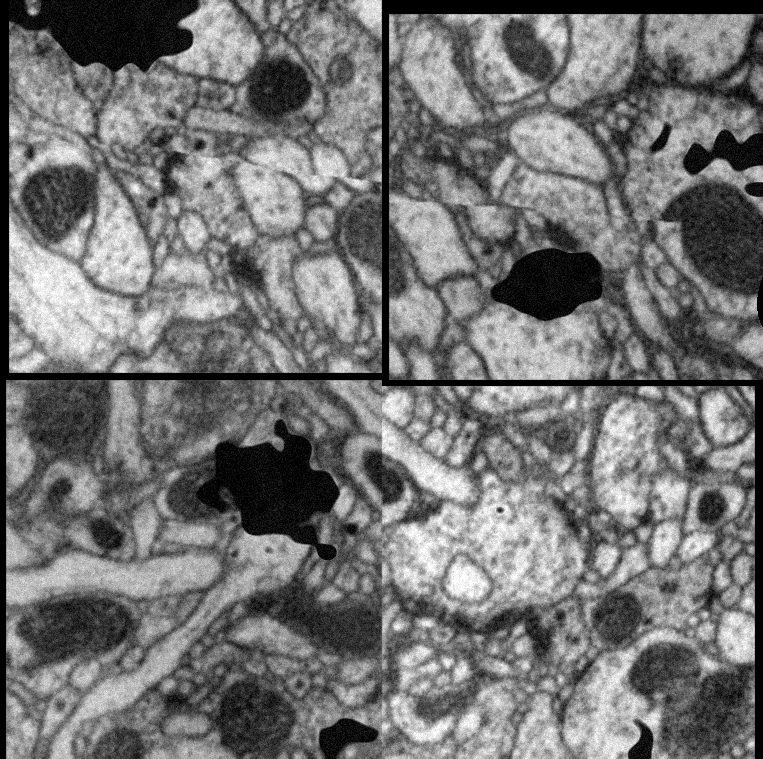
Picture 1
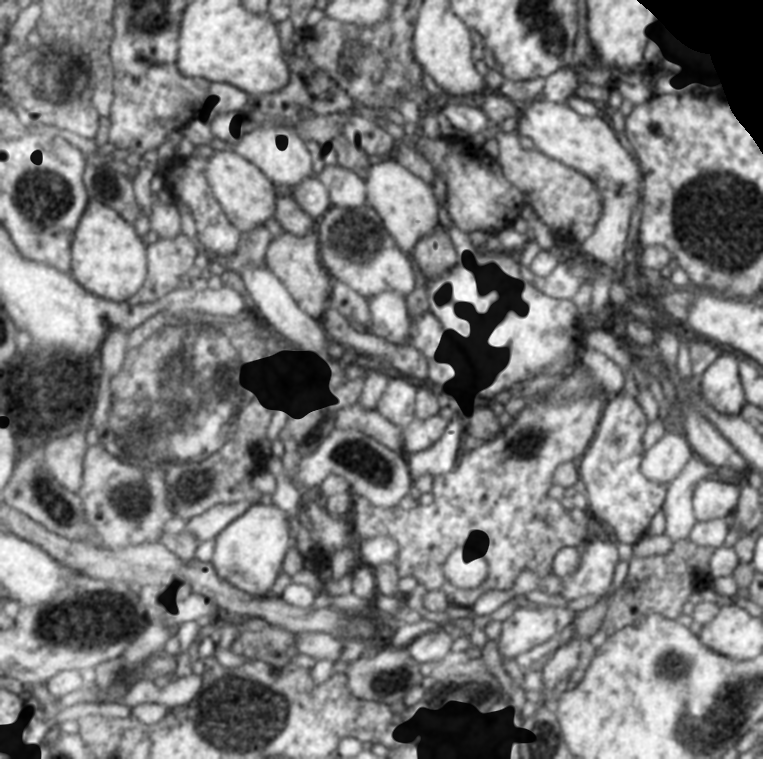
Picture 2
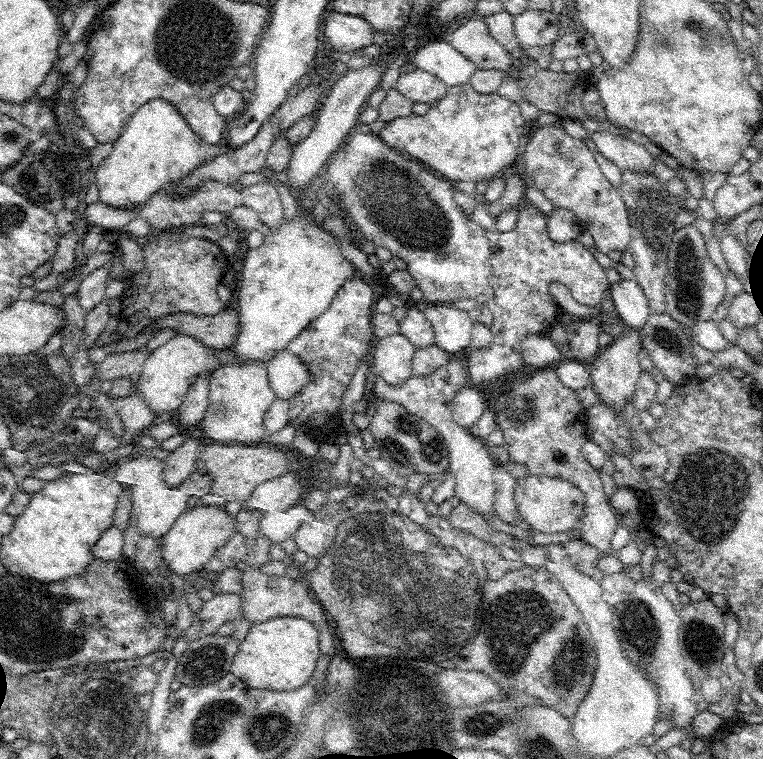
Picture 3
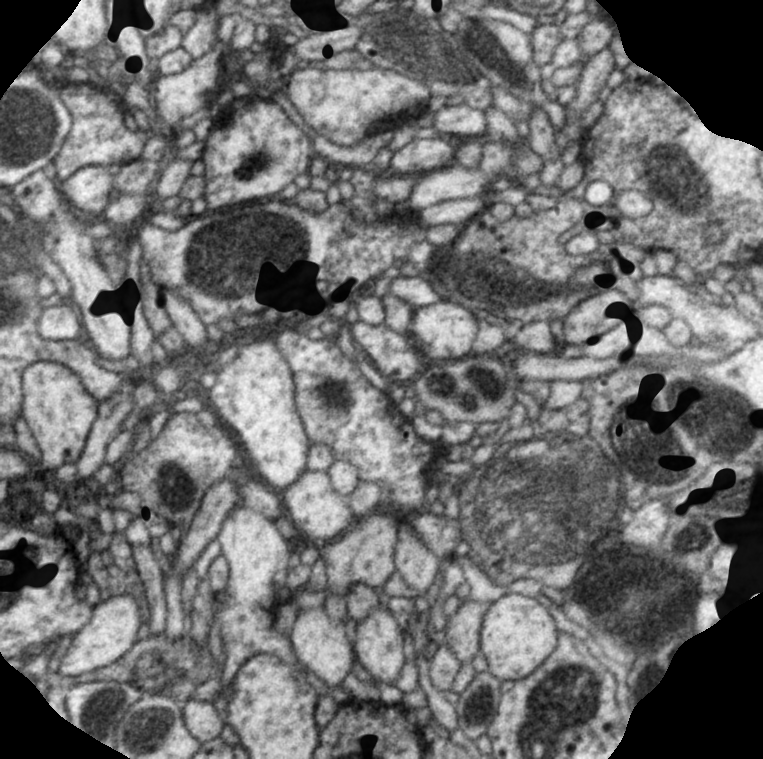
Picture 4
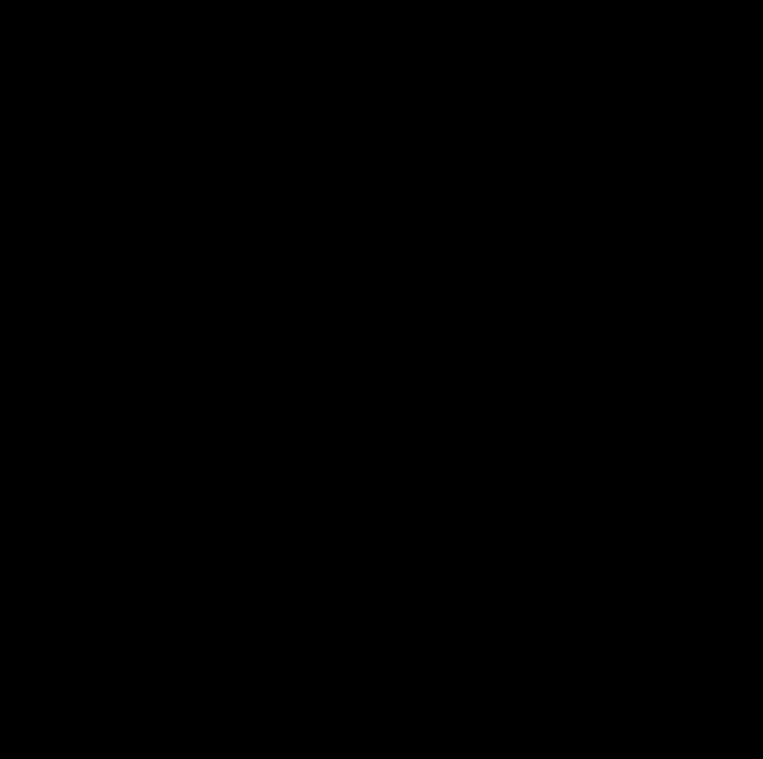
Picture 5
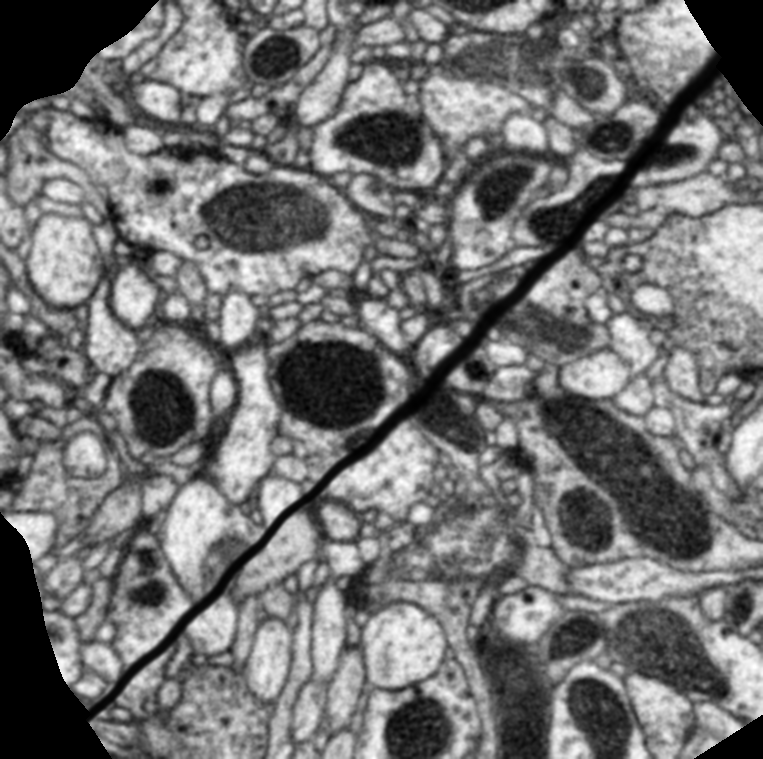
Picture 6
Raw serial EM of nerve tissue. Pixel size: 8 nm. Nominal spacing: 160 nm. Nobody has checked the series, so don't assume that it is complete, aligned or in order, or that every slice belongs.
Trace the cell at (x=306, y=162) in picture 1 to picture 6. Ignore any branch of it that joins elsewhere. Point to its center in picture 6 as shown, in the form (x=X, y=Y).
(x=209, y=623)

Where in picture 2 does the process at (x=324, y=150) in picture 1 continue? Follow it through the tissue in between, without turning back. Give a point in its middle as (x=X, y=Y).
(x=346, y=189)

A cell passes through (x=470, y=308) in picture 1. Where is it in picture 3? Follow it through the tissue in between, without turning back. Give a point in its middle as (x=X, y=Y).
(x=219, y=331)

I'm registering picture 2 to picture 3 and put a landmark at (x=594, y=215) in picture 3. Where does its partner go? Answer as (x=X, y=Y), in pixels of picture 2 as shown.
(x=535, y=609)

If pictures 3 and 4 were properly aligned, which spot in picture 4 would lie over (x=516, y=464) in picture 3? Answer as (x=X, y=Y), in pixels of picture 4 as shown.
(x=541, y=320)

